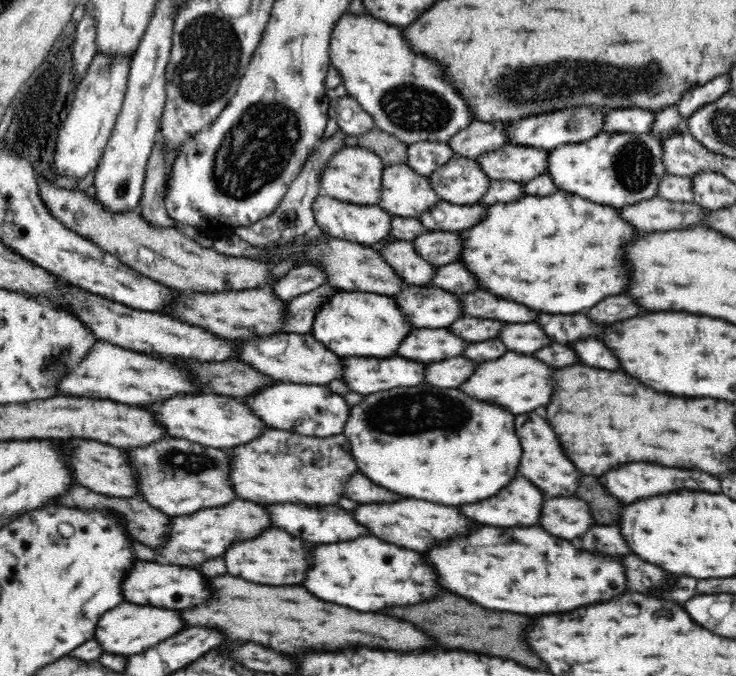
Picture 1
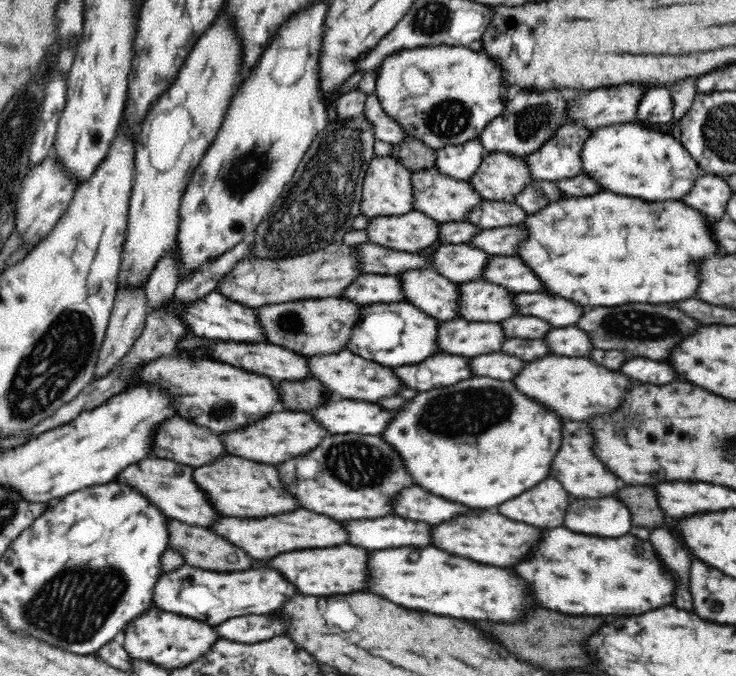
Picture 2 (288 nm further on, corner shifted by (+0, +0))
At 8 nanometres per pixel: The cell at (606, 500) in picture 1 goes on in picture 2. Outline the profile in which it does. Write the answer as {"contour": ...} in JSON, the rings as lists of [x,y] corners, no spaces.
{"contour":[[[628,486],[622,488],[618,498],[630,508],[632,512],[632,522],[636,526],[646,526],[646,528],[658,528],[666,524],[666,514],[660,506],[656,488],[652,486]]]}

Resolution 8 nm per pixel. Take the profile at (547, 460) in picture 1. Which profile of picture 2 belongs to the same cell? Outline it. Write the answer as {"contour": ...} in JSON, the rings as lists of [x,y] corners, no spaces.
{"contour":[[[566,422],[564,428],[564,444],[560,448],[560,454],[556,456],[556,462],[552,464],[552,478],[560,480],[564,484],[564,490],[576,498],[604,498],[604,496],[616,496],[620,490],[618,476],[596,456],[594,452],[596,436],[592,428],[586,422]]]}

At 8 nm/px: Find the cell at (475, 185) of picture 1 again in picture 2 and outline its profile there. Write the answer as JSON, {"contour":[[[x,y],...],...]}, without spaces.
{"contour":[[[486,154],[486,158],[482,160],[480,168],[476,170],[476,174],[470,178],[470,184],[474,190],[480,192],[480,196],[486,202],[508,202],[508,204],[516,204],[516,198],[522,194],[522,190],[526,190],[532,184],[532,172],[530,166],[526,162],[526,158],[520,158],[518,154]]]}

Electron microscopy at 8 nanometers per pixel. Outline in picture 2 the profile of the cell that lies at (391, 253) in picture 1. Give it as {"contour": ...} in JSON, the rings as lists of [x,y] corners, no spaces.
{"contour":[[[440,244],[428,254],[434,262],[434,270],[460,286],[482,280],[492,258],[470,244]]]}

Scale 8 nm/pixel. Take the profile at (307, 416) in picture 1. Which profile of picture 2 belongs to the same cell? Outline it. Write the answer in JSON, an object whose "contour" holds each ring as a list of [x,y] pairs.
{"contour":[[[334,398],[328,404],[316,408],[312,418],[318,420],[328,432],[332,432],[332,436],[358,434],[384,438],[386,428],[396,418],[396,412],[386,410],[380,404]]]}

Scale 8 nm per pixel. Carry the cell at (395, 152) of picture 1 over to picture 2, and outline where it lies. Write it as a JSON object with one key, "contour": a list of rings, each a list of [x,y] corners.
{"contour":[[[412,136],[406,138],[402,144],[396,144],[392,156],[396,160],[400,160],[412,172],[436,168],[436,150],[426,146],[422,140],[412,138]]]}

